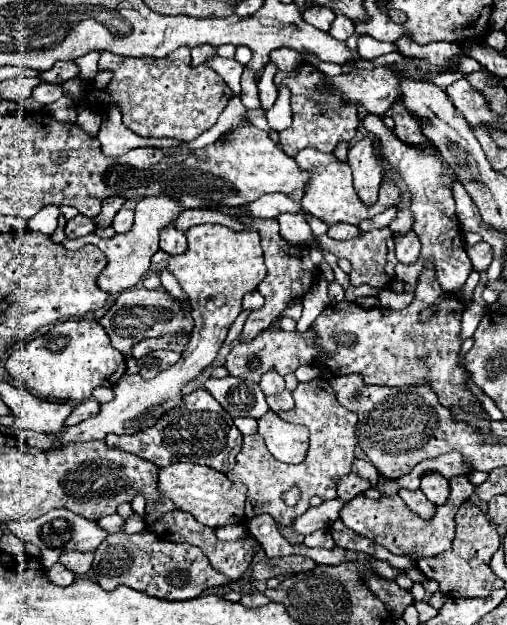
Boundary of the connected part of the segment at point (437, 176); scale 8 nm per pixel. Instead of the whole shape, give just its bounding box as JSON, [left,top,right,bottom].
[362,115,472,293]

